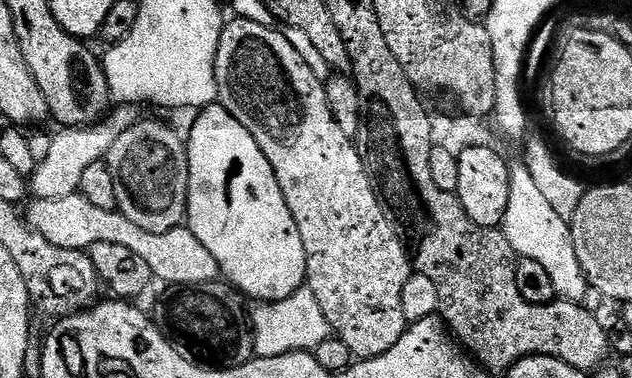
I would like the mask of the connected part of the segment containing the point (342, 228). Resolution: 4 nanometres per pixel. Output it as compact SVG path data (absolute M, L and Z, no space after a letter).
M234 17L231 20L231 23L229 20L223 26L220 33L220 45L216 49L214 68L216 69L216 85L218 86L217 102L224 109L228 109L228 113L232 113L232 117L236 117L236 121L240 121L240 125L244 125L244 129L248 129L248 133L252 133L256 145L260 145L264 157L268 157L268 165L272 165L272 173L276 173L276 181L284 193L284 201L292 213L292 221L296 221L296 229L300 229L300 241L304 241L305 286L310 287L312 293L316 293L316 302L320 304L320 309L324 309L324 317L328 321L331 332L337 338L342 339L344 345L348 345L348 349L359 360L375 359L376 356L383 355L385 351L392 349L392 345L396 345L396 341L400 341L400 337L406 332L408 324L404 317L404 308L400 305L400 293L404 293L404 284L408 282L408 277L412 273L410 256L402 240L392 229L392 225L376 197L372 181L362 164L362 158L358 156L355 140L344 137L340 125L336 125L336 117L332 117L332 109L328 109L326 88L320 76L312 73L312 69L308 69L308 65L304 65L304 57L300 57L300 53L296 53L296 49L292 49L292 45L288 45L288 37L281 30L256 25L256 21L248 21L247 19Z

